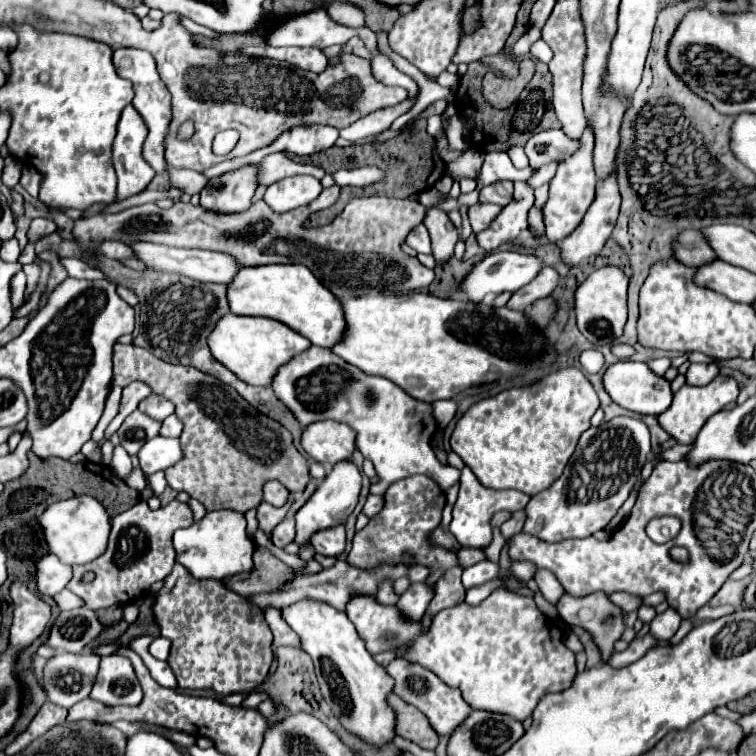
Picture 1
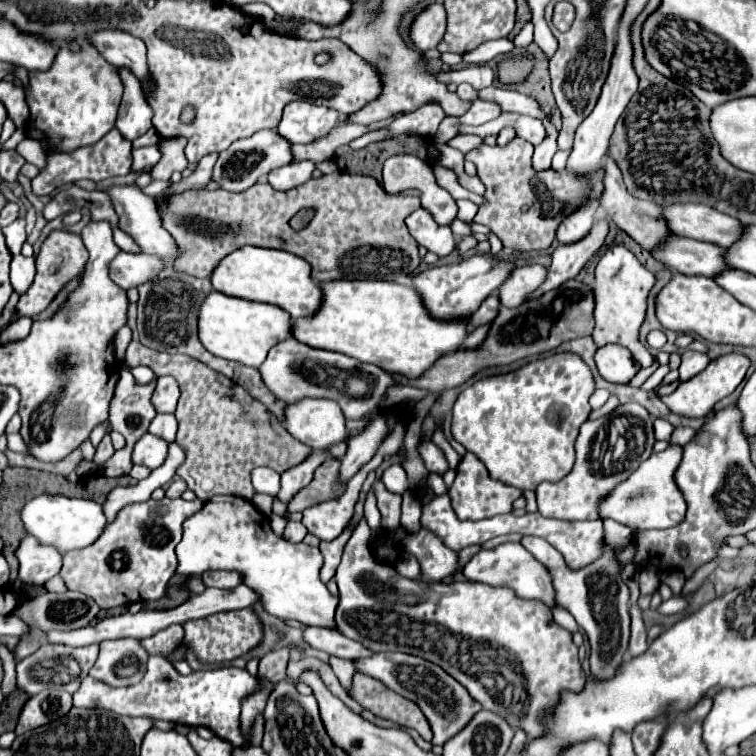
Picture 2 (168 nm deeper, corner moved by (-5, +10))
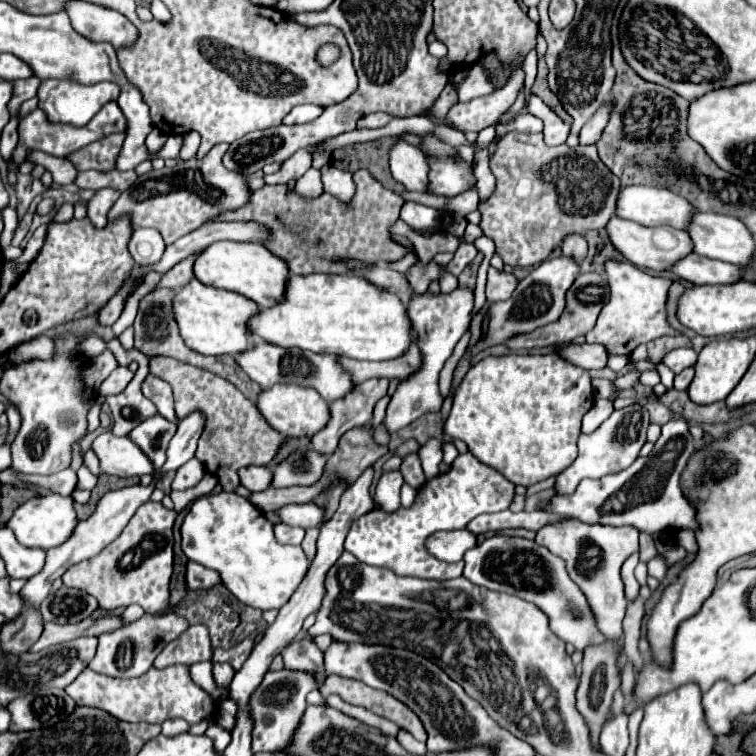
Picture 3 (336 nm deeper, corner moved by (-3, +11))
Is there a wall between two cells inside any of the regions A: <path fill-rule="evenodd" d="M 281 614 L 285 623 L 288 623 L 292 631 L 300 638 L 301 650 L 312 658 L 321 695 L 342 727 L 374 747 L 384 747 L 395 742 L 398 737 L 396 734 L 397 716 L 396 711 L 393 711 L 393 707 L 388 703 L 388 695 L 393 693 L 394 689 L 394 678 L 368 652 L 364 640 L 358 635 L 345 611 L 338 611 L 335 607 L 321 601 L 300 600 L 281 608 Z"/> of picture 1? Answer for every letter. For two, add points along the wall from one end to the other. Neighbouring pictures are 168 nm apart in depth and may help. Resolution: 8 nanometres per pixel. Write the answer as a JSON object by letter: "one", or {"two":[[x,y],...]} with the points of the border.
{"A":"one"}

